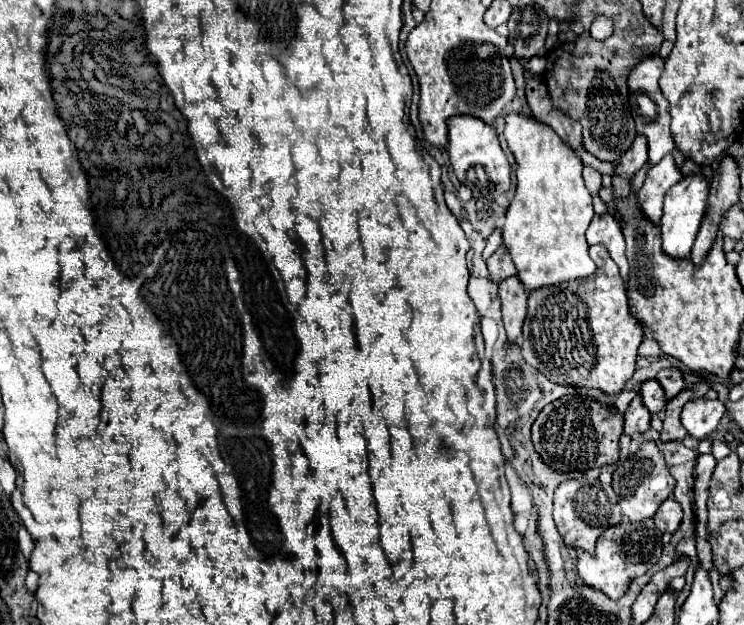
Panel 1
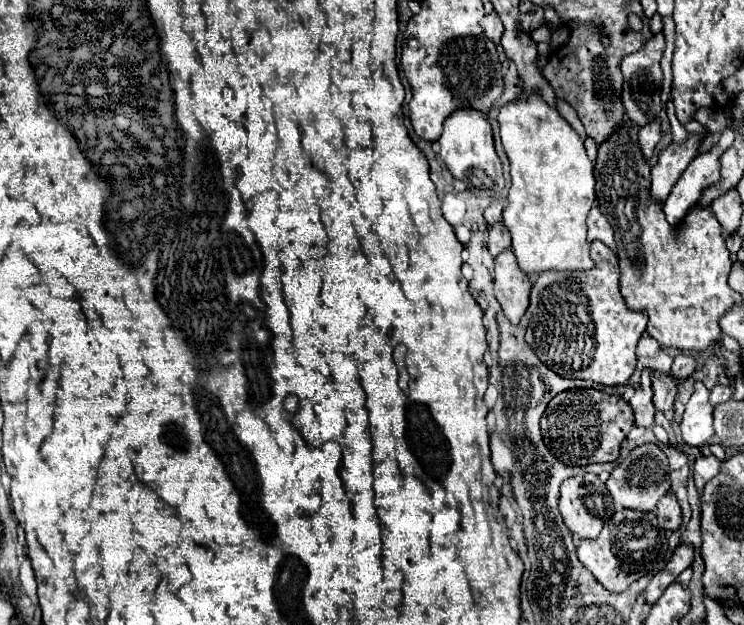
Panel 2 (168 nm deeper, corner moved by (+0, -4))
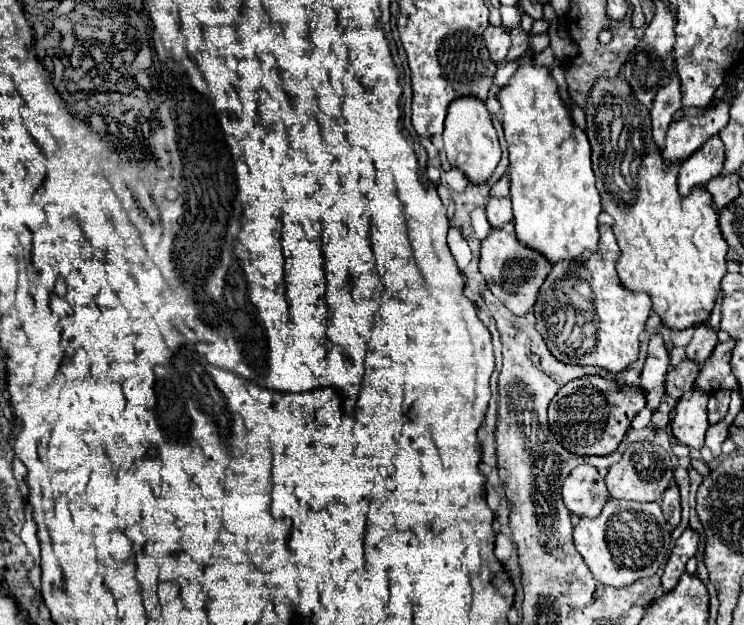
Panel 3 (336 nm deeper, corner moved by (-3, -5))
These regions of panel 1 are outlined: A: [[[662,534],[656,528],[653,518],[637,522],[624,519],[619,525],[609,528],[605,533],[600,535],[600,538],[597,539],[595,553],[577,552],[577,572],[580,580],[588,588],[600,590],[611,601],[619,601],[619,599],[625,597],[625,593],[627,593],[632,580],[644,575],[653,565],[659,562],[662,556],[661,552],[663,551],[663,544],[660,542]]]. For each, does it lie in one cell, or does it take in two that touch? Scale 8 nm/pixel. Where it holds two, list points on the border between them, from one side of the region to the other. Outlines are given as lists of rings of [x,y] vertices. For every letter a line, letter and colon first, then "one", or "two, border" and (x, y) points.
A: one

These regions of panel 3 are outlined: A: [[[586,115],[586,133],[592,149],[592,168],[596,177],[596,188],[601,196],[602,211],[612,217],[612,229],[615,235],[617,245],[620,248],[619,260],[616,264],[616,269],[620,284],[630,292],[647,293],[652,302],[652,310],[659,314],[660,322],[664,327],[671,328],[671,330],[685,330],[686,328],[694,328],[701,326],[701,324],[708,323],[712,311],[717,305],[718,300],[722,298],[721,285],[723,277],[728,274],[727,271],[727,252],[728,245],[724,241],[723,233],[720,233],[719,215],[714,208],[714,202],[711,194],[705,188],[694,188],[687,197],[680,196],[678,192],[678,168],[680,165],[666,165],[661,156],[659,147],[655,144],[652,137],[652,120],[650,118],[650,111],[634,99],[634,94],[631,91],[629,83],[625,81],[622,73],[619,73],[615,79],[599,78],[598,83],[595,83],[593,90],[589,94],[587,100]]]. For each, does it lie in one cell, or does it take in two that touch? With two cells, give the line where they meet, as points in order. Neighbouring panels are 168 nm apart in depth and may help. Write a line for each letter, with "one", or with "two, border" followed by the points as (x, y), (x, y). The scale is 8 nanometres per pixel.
A: one

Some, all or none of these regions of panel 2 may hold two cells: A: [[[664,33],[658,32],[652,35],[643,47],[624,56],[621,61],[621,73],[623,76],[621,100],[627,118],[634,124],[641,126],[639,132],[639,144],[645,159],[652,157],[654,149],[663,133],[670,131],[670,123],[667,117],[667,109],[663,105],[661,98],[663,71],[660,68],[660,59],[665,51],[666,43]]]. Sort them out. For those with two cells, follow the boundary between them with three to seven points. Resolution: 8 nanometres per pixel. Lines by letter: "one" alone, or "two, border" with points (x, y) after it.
A: two, border (641, 126), (650, 120), (657, 119), (663, 132)

